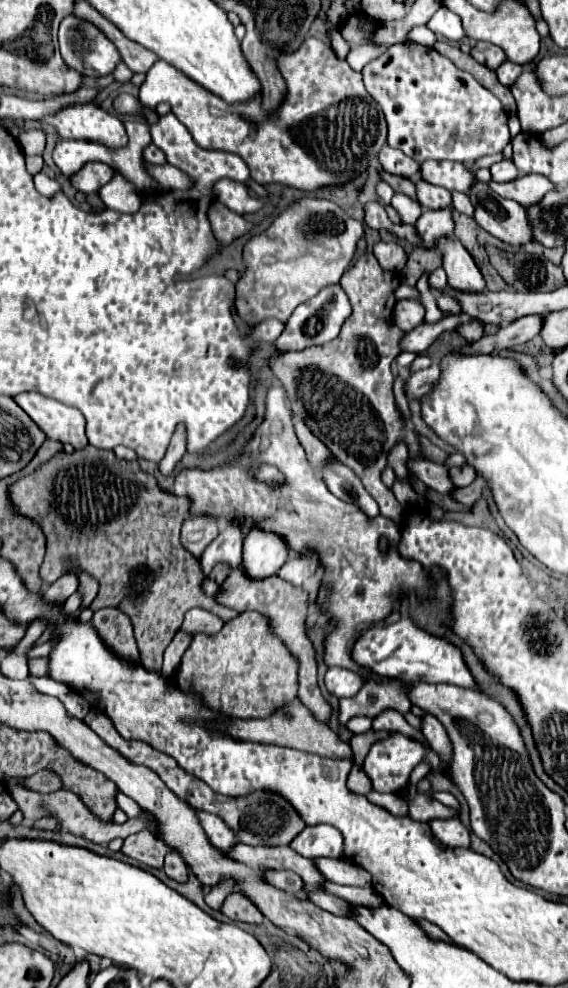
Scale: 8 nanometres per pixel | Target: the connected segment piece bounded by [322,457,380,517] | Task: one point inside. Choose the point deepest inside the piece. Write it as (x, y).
(339, 479)

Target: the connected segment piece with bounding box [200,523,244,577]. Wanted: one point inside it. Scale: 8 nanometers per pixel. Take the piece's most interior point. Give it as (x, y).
(227, 548)

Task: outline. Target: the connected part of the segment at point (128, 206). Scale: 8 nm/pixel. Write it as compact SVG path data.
M116 173L110 183L98 189L98 197L108 209L116 209L122 213L132 213L140 207L140 197L136 189L120 173Z

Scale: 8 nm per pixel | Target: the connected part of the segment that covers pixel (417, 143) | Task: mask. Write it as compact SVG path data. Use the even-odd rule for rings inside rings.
M416 43L392 45L376 61L368 63L362 75L366 91L376 99L386 115L388 145L404 151L418 163L426 159L472 163L478 157L500 153L510 143L508 115L504 113L502 103L494 97L494 93L490 93L470 73L458 69L450 59L446 59L432 47Z

